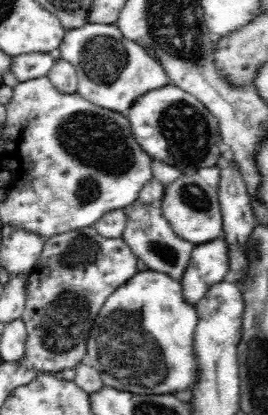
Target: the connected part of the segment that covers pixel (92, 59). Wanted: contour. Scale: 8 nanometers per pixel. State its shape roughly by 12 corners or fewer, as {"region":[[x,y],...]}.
{"region":[[118,26],[66,31],[76,93],[126,114],[169,84],[161,64]]}

